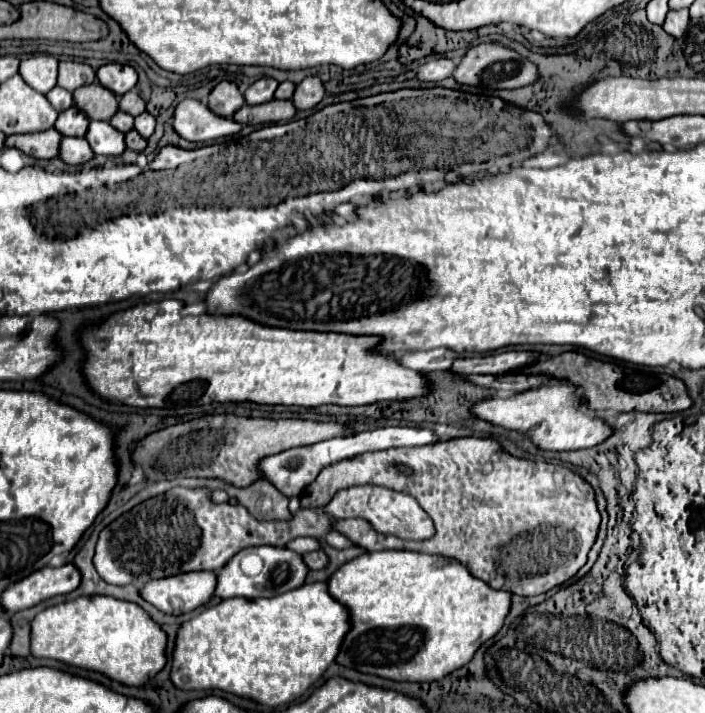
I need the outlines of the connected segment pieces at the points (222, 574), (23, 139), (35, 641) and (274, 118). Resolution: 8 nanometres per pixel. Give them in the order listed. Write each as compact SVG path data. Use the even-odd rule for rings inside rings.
M248 547L248 549L242 549L240 553L236 553L226 563L226 567L222 567L216 573L216 589L214 589L214 595L220 597L220 599L230 599L230 597L244 597L244 599L276 597L276 595L282 595L286 591L292 591L292 589L300 587L304 583L304 579L306 579L306 573L308 573L308 567L302 565L302 557L298 553L286 549L286 547ZM246 553L256 553L264 561L264 569L256 577L248 577L240 569L240 561L242 561L242 557Z
M54 129L40 131L40 133L26 133L26 135L10 135L6 137L6 147L16 147L22 153L36 157L36 159L52 159L58 155L60 135Z
M78 597L40 611L30 621L30 653L38 659L56 659L70 667L102 673L128 687L138 687L154 677L166 663L166 633L142 607L114 597Z
M270 101L262 103L258 107L244 105L234 113L234 121L244 123L244 125L264 125L264 123L284 123L294 117L296 109L292 101Z

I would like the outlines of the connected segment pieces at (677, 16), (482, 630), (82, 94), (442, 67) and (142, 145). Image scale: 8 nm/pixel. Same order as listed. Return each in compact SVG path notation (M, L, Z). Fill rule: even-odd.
M678 9L678 11L668 11L666 19L662 23L662 29L670 33L672 37L682 37L688 27L688 9Z
M412 551L362 553L336 569L326 583L330 595L346 607L350 617L350 631L340 645L336 663L392 681L438 681L460 669L472 659L474 651L484 641L500 631L510 609L508 591L494 591L492 587L486 587L486 583L468 575L462 563Z
M100 83L80 87L72 93L74 105L88 117L98 121L108 121L118 111L118 97L106 91Z
M430 59L428 63L420 65L416 69L416 79L418 81L442 81L444 77L450 77L454 73L456 61L450 59Z
M128 131L124 135L124 141L126 141L126 149L130 149L130 151L140 153L140 151L146 149L146 139L142 139L136 131Z

